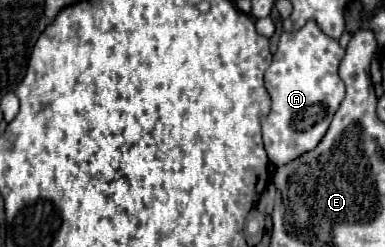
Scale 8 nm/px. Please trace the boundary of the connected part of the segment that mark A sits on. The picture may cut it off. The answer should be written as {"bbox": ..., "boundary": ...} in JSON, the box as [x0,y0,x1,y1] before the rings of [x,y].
{"bbox":[263,20,345,164],"boundary":[[[315,20],[295,32],[283,32],[271,66],[265,70],[265,88],[271,96],[271,114],[263,120],[263,142],[269,162],[289,164],[303,152],[313,150],[325,136],[341,100],[345,98],[343,80],[337,74],[345,50],[327,36]]]}

